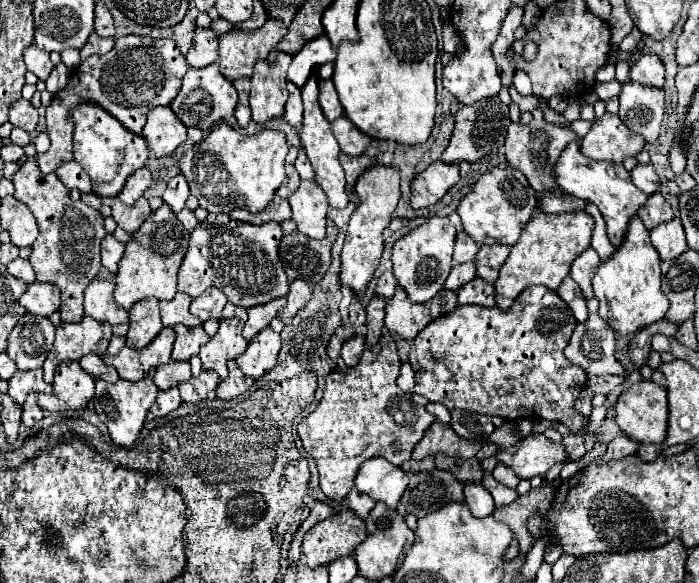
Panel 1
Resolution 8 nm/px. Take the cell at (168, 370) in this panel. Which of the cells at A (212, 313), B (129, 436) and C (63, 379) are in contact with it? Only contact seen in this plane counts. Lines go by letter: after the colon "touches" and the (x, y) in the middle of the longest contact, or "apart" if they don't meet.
A: apart
B: touches (153, 381)
C: apart

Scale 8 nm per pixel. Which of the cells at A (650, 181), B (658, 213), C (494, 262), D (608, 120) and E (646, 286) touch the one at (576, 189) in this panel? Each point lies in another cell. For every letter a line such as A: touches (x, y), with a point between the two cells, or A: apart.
A: touches (636, 185)
B: touches (642, 205)
C: apart
D: touches (598, 160)
E: touches (626, 232)

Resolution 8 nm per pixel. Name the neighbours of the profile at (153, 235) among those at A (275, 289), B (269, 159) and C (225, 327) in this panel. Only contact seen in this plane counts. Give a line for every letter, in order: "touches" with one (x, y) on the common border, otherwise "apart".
A: touches (182, 262)
B: apart
C: apart

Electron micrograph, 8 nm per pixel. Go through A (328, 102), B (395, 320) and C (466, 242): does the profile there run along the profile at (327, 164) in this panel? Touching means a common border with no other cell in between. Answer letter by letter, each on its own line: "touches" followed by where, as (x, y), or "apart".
A: touches (319, 103)
B: apart
C: apart

